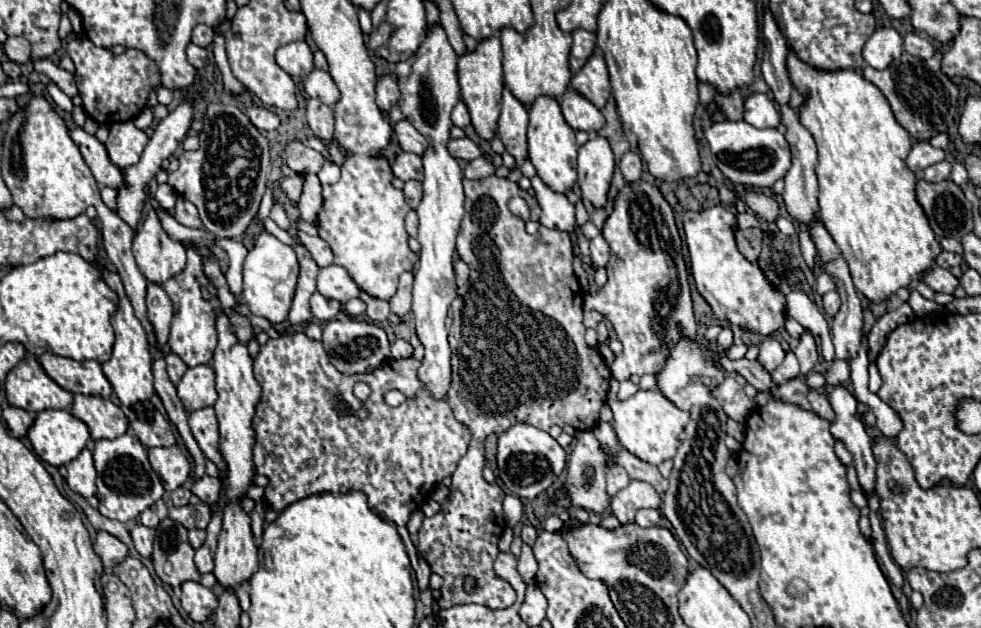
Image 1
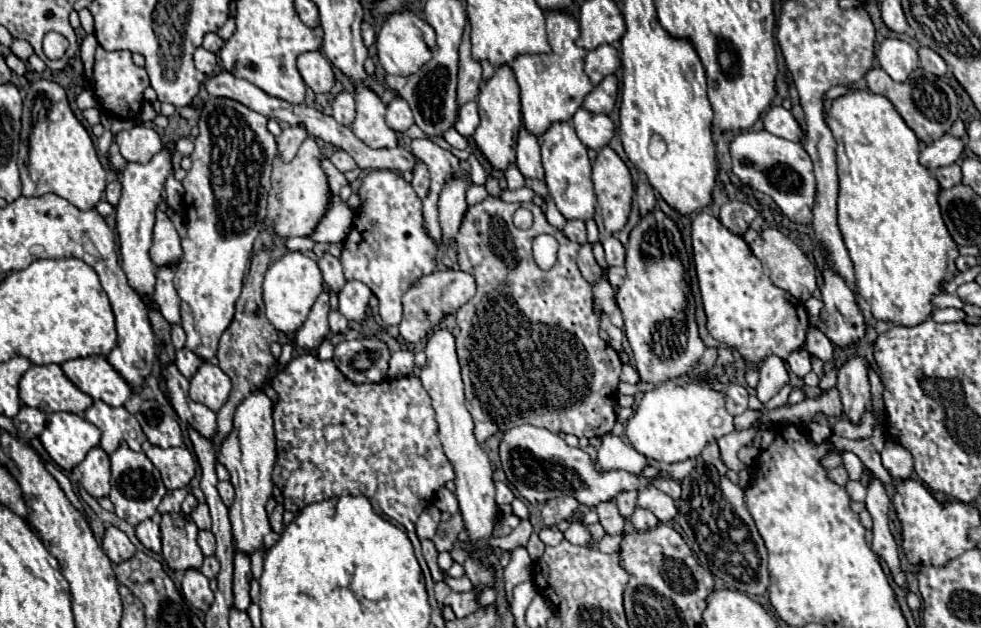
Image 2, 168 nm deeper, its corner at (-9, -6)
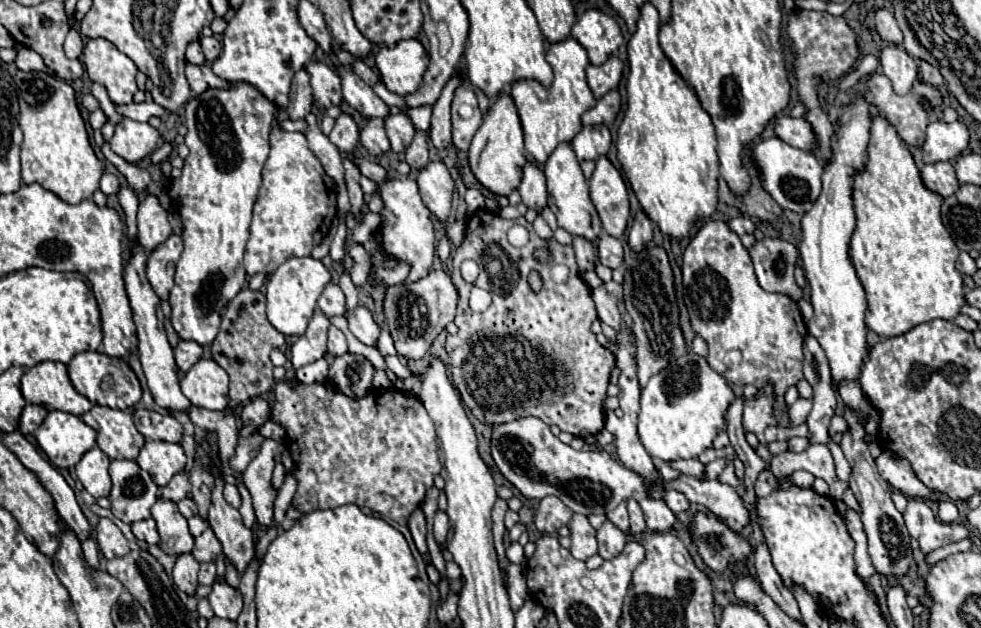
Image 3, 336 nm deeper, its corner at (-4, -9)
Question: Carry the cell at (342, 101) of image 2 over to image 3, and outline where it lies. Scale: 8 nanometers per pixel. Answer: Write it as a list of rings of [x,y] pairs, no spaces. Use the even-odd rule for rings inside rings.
[[[342,112],[330,132],[330,140],[344,152],[352,152],[358,142],[358,126],[350,114]]]

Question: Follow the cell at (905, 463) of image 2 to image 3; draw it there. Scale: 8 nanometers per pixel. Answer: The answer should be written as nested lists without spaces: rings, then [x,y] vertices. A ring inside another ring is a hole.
[[[884,450],[876,458],[876,468],[880,476],[896,490],[904,492],[904,496],[918,496],[918,498],[928,498],[928,500],[938,500],[938,494],[930,488],[926,488],[914,474],[910,462],[906,458],[896,456],[890,450]]]

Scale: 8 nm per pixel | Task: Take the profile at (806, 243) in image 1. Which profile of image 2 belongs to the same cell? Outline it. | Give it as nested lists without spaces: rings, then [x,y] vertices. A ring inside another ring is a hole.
[[[743,131],[731,143],[733,173],[755,191],[769,195],[777,207],[795,223],[809,225],[815,203],[815,175],[813,163],[801,143],[793,143],[771,135],[769,131]]]

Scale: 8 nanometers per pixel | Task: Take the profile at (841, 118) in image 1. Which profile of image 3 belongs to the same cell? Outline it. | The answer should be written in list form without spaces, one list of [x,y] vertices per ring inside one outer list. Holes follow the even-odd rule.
[[[880,114],[870,116],[870,122],[872,128],[868,142],[868,162],[852,176],[856,230],[850,240],[850,260],[866,292],[868,328],[874,330],[878,336],[890,338],[936,318],[952,320],[964,304],[964,284],[962,274],[956,270],[958,248],[940,220],[942,196],[924,186],[920,170],[910,150],[898,136],[896,128]]]

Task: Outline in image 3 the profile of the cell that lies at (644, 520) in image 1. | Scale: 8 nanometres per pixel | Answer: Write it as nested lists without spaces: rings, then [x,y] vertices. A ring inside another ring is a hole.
[[[628,498],[628,514],[630,514],[630,532],[632,534],[646,532],[646,520],[644,520],[642,508],[634,498]]]

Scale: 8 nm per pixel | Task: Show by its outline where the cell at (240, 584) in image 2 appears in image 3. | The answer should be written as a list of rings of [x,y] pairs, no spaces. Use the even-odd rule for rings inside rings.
[[[222,472],[212,490],[212,504],[208,510],[208,522],[216,538],[224,548],[224,556],[236,566],[240,574],[246,572],[254,558],[254,534],[242,524],[242,516],[236,508],[230,508],[222,496]]]

